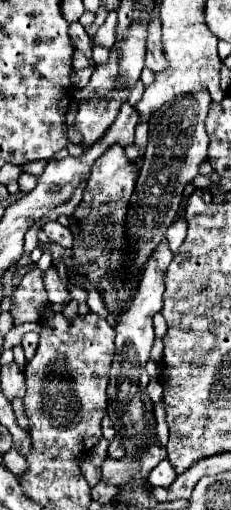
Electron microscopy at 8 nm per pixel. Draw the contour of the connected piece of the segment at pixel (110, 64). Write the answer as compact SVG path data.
M117 42L110 48L109 61L105 65L99 65L95 68L89 84L77 89L74 98L78 103L85 101L93 93L106 95L115 86L115 78L119 74L118 66L119 48Z

